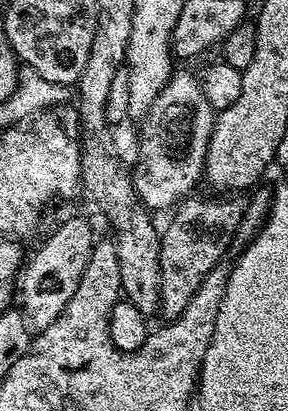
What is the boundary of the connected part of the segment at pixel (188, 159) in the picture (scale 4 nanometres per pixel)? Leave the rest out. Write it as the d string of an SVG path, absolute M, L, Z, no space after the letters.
M173 73L172 79L162 88L154 108L143 119L140 130L140 159L131 175L145 211L167 211L184 201L204 178L204 161L210 144L217 111L213 110L206 92L200 87L201 79L192 74Z

